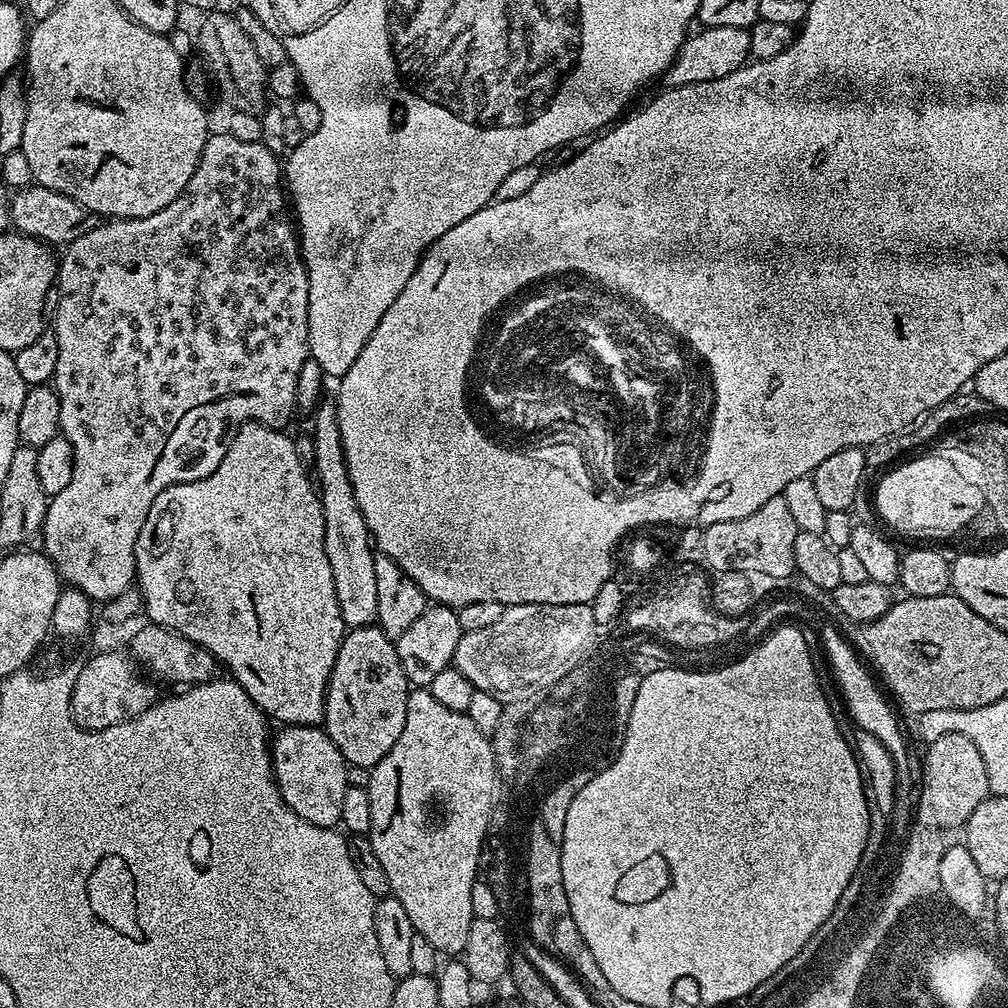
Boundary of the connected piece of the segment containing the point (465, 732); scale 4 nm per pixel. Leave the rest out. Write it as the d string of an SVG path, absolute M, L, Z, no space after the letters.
M424 694L421 700L413 699L411 701L405 716L400 741L377 762L375 768L371 769L369 776L372 777L366 781L368 797L370 798L370 830L366 835L372 841L374 854L378 854L378 862L382 862L382 870L386 870L388 891L398 898L398 902L402 902L416 934L430 942L430 946L440 954L444 954L444 952L460 954L463 953L466 946L468 931L474 919L470 906L470 890L478 879L479 854L485 847L484 836L489 835L490 832L490 828L484 824L484 812L494 812L494 808L488 805L488 788L497 788L496 759L492 757L489 737L483 731L480 732L476 732L476 724L468 717L468 714L452 712L446 706L439 704L437 700L433 700L431 695Z

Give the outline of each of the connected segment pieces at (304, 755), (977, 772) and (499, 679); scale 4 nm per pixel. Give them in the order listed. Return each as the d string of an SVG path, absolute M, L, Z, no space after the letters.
M284 726L270 744L272 771L282 798L306 822L323 828L336 828L342 814L342 798L350 786L349 765L332 739L320 726Z
M942 734L942 738L923 750L924 777L918 780L918 795L914 806L919 808L920 816L924 816L923 820L928 820L928 824L945 830L963 829L970 814L974 814L974 810L978 810L978 806L982 806L982 802L990 795L982 754L978 754L974 742L970 742L966 734Z
M509 604L502 618L486 626L483 630L470 630L463 633L452 655L452 664L457 672L463 674L477 693L485 692L499 702L526 700L527 692L533 688L543 692L550 684L551 672L564 670L570 657L580 652L585 645L592 627L597 626L591 604Z

